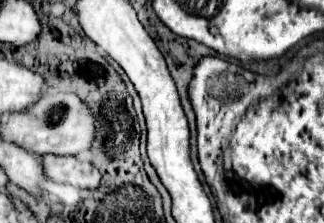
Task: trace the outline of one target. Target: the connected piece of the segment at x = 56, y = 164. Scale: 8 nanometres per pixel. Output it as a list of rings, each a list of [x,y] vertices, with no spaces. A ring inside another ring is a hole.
[[[44,156],[42,162],[46,168],[46,176],[52,182],[70,184],[86,190],[94,190],[100,186],[100,170],[90,162],[78,160],[76,156]]]

